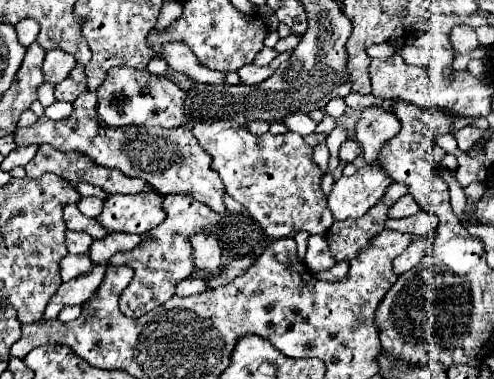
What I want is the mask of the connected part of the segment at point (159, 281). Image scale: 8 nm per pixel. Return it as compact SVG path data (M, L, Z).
M165 196L163 210L167 212L167 218L161 226L153 228L147 236L147 240L137 246L131 252L121 252L111 258L113 266L131 266L135 276L131 284L123 290L119 298L121 312L131 318L139 318L153 308L161 306L175 294L175 286L179 280L185 280L193 274L193 248L189 246L189 236L195 232L215 232L219 214L215 214L209 206L203 206L201 202L195 202L191 196Z

